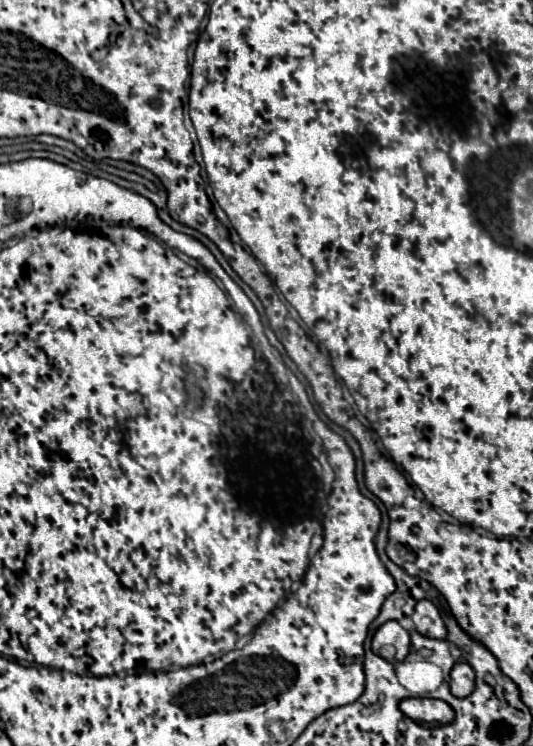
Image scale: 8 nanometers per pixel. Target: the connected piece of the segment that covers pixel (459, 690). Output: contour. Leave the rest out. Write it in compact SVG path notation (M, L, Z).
M456 663L450 671L450 693L454 697L468 697L474 689L474 673L468 663Z

